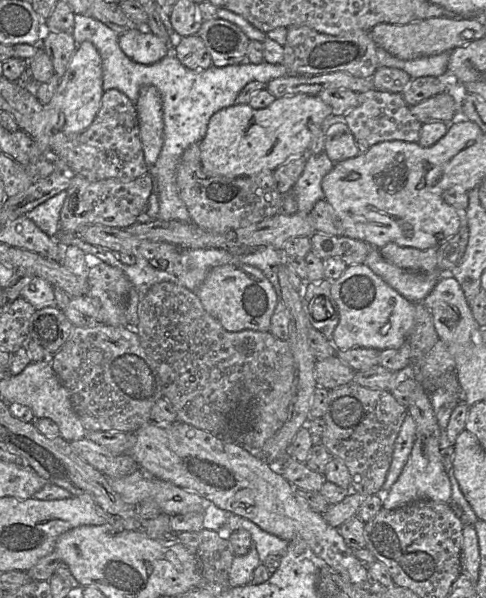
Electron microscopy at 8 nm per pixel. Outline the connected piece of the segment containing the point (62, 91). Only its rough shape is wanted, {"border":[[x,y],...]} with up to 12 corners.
{"border":[[89,42],[73,53],[49,106],[68,139],[95,119],[102,60]]}

